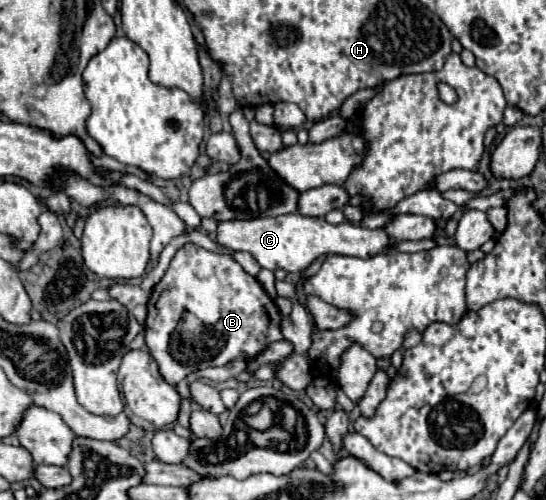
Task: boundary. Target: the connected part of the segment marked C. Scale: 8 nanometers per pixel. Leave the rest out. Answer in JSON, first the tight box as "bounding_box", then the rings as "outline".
{"bounding_box":[217,213,393,273],"outline":[[[299,213],[279,215],[279,217],[259,217],[259,219],[231,219],[217,223],[217,243],[229,251],[247,251],[265,269],[285,269],[289,273],[299,273],[307,269],[317,257],[325,253],[371,257],[383,253],[393,239],[387,237],[383,229],[367,229],[343,221],[331,225],[323,217],[305,217]]]}

